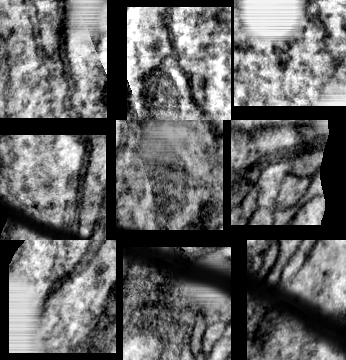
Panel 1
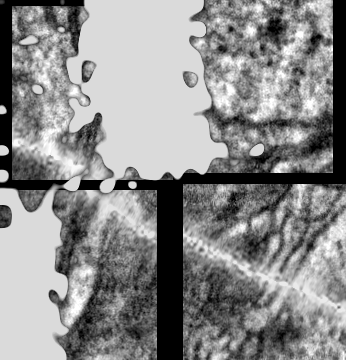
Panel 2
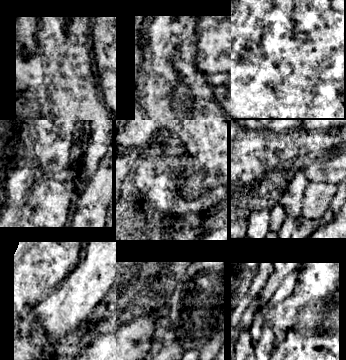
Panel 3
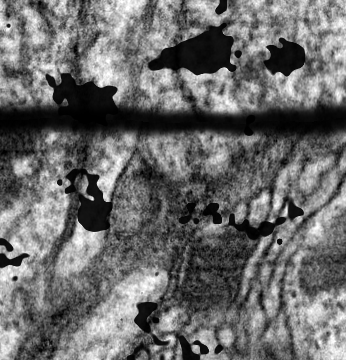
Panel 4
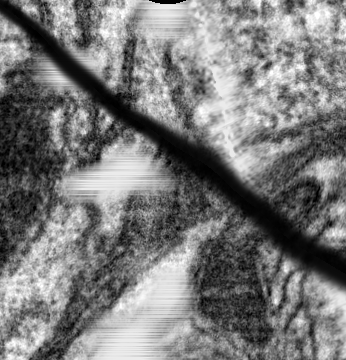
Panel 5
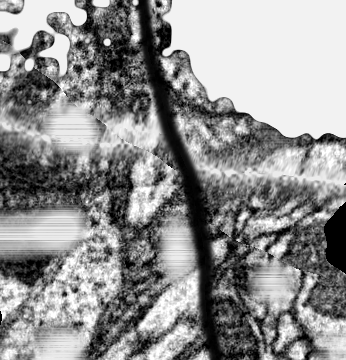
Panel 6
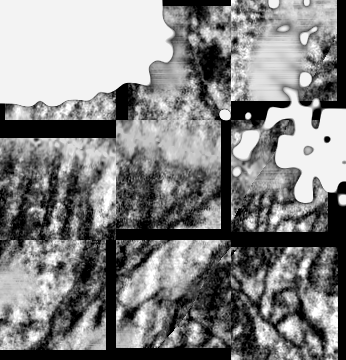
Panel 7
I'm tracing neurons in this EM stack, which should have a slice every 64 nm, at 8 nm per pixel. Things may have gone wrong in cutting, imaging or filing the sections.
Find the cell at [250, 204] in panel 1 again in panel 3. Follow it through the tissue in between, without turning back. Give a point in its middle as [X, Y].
[278, 215]

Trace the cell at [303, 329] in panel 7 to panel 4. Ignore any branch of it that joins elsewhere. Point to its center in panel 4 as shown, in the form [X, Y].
[276, 338]

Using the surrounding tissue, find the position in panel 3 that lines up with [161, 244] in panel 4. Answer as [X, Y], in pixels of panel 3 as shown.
[153, 286]

